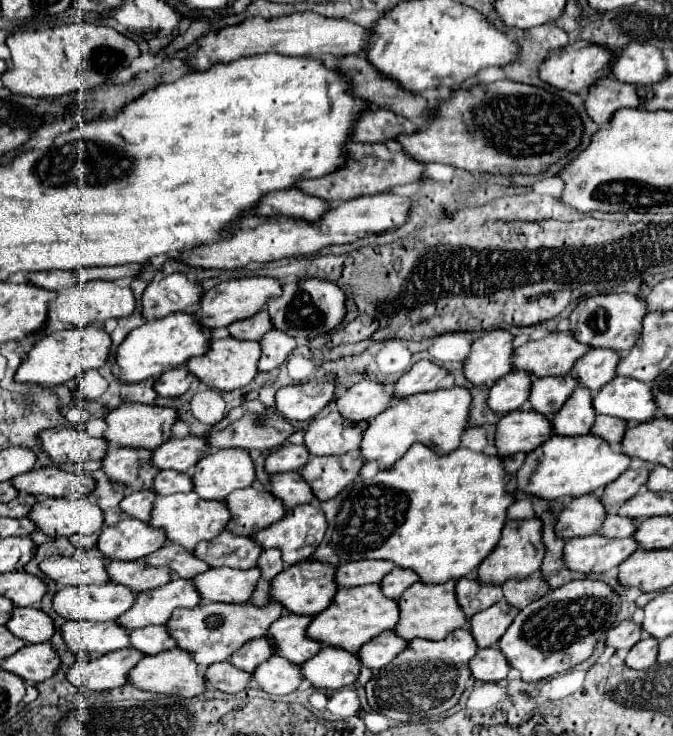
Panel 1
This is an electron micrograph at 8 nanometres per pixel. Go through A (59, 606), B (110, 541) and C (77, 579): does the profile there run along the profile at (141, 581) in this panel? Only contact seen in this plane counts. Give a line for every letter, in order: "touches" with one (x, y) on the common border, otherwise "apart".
A: touches (123, 585)
B: touches (123, 560)
C: touches (106, 571)

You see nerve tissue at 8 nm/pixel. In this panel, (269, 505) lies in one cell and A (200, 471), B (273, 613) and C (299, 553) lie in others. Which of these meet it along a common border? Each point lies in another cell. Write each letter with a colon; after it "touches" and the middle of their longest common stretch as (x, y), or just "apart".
A: touches (237, 489)
B: apart
C: touches (271, 524)

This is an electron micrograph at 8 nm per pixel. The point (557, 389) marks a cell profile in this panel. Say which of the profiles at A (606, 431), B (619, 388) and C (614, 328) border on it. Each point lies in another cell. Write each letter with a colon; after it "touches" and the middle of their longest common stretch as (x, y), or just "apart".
A: apart
B: apart
C: apart

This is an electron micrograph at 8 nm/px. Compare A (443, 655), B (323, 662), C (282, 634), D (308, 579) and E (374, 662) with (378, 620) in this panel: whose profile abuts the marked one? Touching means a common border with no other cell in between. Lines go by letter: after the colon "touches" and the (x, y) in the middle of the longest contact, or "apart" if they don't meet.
A: apart
B: touches (340, 648)
C: touches (309, 636)
D: touches (328, 605)
E: touches (372, 638)

